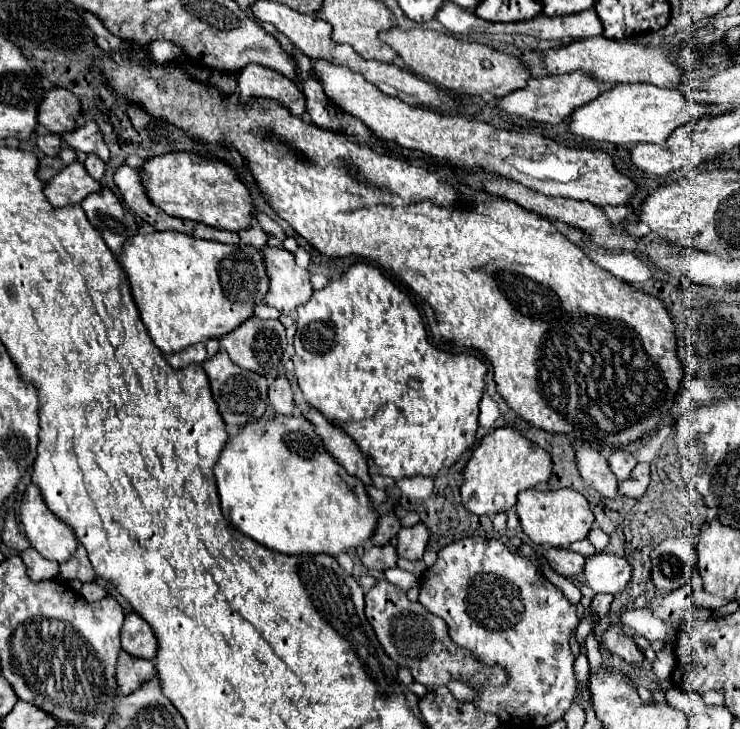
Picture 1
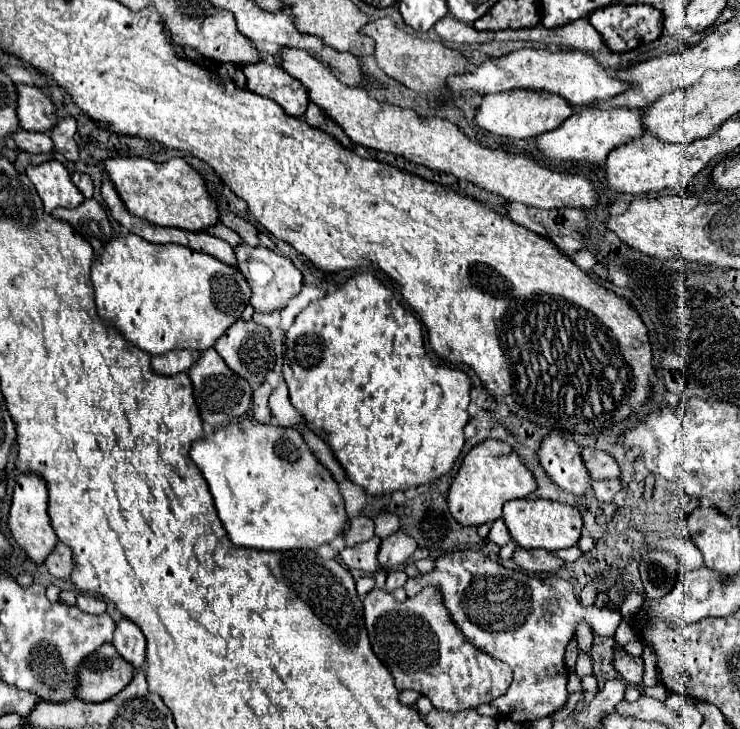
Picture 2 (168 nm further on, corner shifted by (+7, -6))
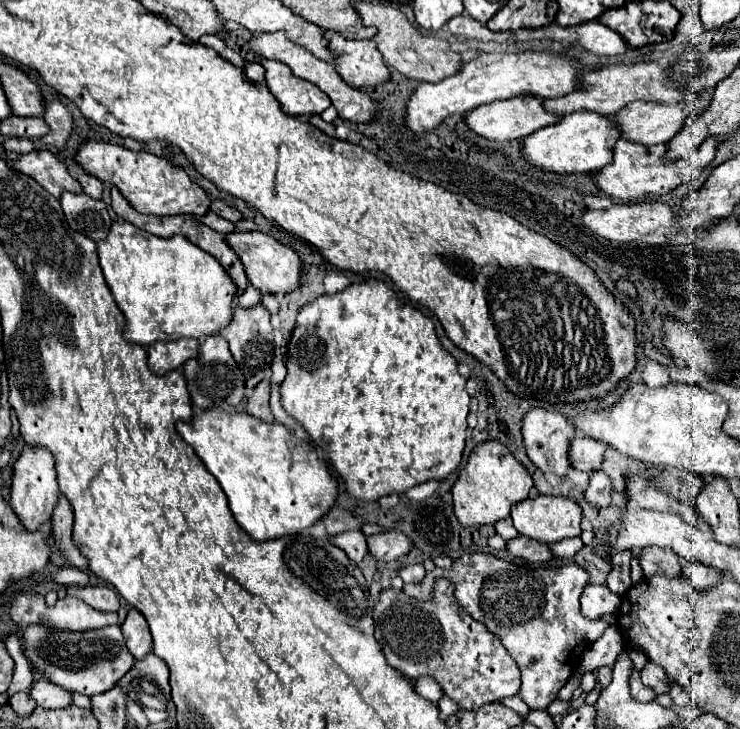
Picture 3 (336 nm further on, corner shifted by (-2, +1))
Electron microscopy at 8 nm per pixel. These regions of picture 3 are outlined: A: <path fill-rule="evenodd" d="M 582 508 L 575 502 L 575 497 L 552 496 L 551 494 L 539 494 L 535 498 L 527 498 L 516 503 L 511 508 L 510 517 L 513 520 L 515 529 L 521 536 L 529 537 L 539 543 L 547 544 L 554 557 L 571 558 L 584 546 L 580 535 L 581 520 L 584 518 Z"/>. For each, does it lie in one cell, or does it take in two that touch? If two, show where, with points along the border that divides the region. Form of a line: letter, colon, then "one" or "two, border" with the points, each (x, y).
A: two, border (579, 537), (564, 538), (548, 545)

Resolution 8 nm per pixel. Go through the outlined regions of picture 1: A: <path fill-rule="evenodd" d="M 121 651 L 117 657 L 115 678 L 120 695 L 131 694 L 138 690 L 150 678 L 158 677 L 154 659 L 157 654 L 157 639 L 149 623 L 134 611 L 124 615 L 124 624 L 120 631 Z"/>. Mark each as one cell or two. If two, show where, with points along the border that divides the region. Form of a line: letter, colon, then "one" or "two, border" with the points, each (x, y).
A: two, border (121, 649), (135, 657), (142, 657), (153, 661)

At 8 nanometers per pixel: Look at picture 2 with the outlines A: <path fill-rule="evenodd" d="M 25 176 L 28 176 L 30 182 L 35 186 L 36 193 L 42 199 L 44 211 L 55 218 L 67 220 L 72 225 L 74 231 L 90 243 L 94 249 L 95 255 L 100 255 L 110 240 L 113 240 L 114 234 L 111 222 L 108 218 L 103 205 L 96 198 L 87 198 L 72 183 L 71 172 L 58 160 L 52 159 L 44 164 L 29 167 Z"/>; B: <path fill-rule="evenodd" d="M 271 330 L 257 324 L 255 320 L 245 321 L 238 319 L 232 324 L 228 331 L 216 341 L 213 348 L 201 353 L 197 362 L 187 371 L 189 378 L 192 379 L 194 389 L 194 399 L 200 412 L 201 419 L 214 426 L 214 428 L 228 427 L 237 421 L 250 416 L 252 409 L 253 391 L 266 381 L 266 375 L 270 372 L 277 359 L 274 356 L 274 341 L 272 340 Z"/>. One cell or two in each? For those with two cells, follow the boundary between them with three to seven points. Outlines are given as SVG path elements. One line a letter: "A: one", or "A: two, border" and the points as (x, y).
A: two, border (84, 198), (75, 207), (59, 207), (50, 213)
B: two, border (213, 346), (213, 349), (223, 361), (237, 375), (243, 377), (254, 389)

